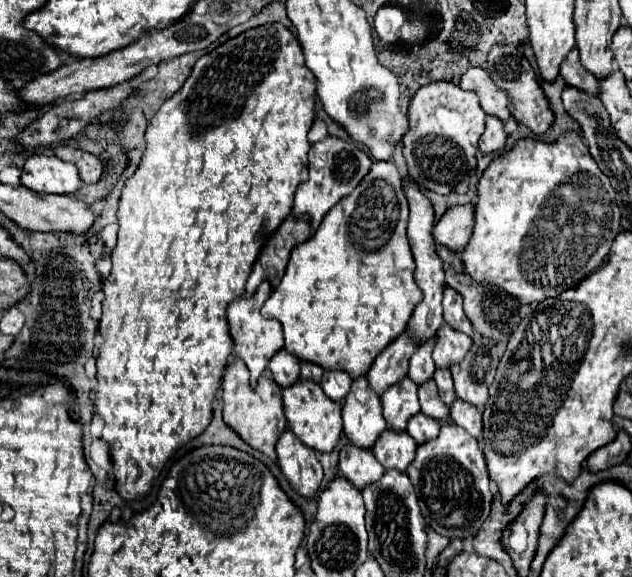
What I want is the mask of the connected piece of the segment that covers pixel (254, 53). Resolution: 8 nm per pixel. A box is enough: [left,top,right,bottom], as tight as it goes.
[94,23,314,501]

